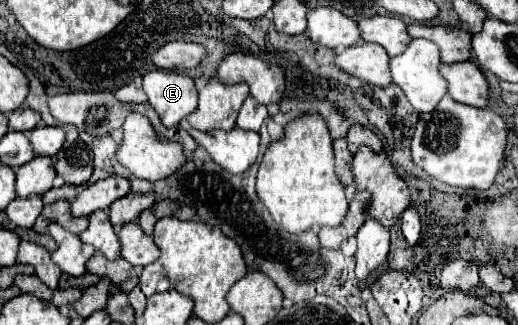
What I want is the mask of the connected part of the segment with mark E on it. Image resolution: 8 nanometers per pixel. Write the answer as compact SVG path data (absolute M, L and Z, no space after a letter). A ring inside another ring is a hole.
M163 69L149 71L143 77L143 89L165 127L177 125L197 107L195 81L187 73L169 73Z

